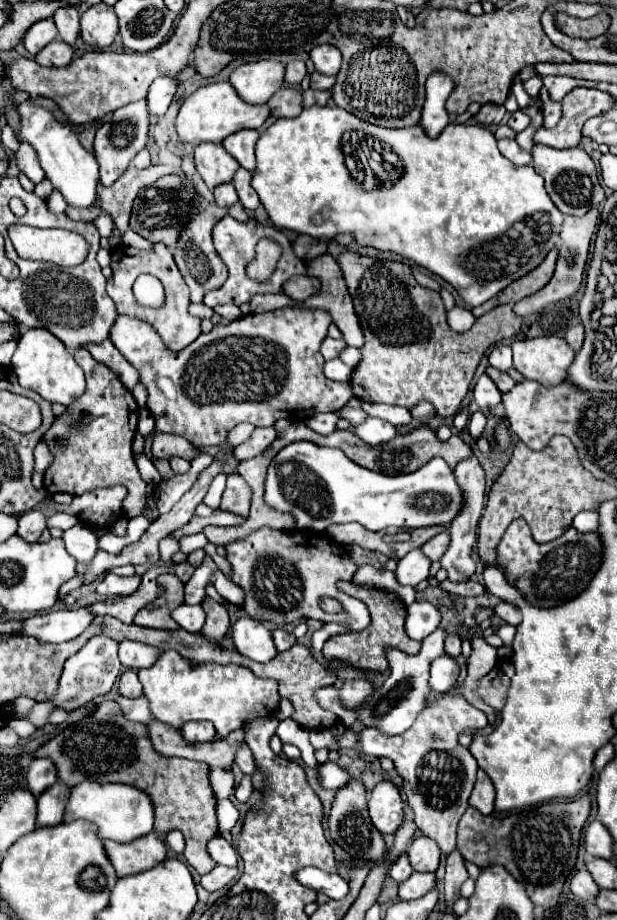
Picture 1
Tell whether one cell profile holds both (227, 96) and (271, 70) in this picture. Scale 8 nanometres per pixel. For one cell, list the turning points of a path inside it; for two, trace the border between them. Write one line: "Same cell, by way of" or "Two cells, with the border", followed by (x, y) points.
Two cells, with the border (229, 80), (243, 101), (253, 105), (267, 104)

